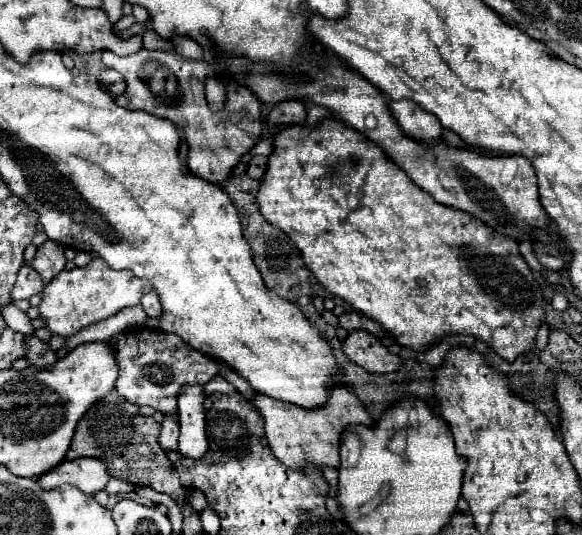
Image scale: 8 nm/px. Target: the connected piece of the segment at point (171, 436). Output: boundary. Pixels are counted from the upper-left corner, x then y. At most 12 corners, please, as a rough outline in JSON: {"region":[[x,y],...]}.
{"region":[[165,415],[159,443],[163,449],[177,449],[179,419]]}

